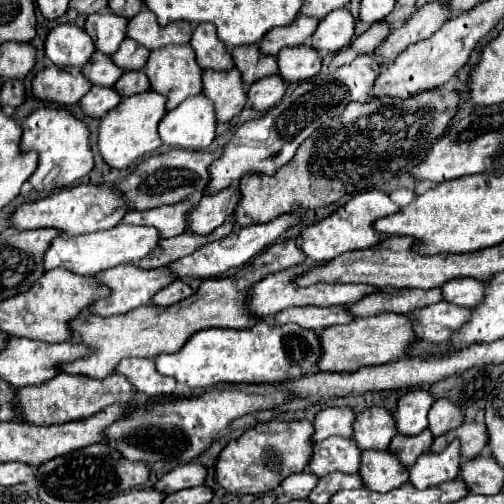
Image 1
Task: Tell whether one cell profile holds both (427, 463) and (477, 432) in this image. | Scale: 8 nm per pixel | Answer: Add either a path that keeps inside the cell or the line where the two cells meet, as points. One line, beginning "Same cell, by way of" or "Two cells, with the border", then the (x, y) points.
Two cells, with the border (428, 452), (439, 454), (440, 452), (442, 452), (442, 450), (445, 450), (454, 440), (459, 440), (460, 456), (462, 461)

